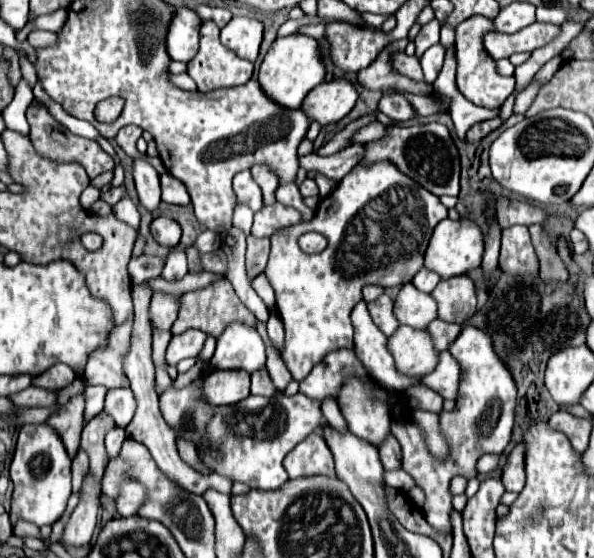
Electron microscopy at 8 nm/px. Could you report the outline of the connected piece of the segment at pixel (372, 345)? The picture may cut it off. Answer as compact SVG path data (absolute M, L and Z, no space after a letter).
M360 302L352 310L352 324L354 324L354 348L358 350L358 356L362 358L362 366L374 374L374 380L390 390L390 392L402 392L410 388L412 384L418 384L418 378L402 376L394 368L394 358L390 356L386 348L386 336L378 330L378 326L370 320L366 302Z

